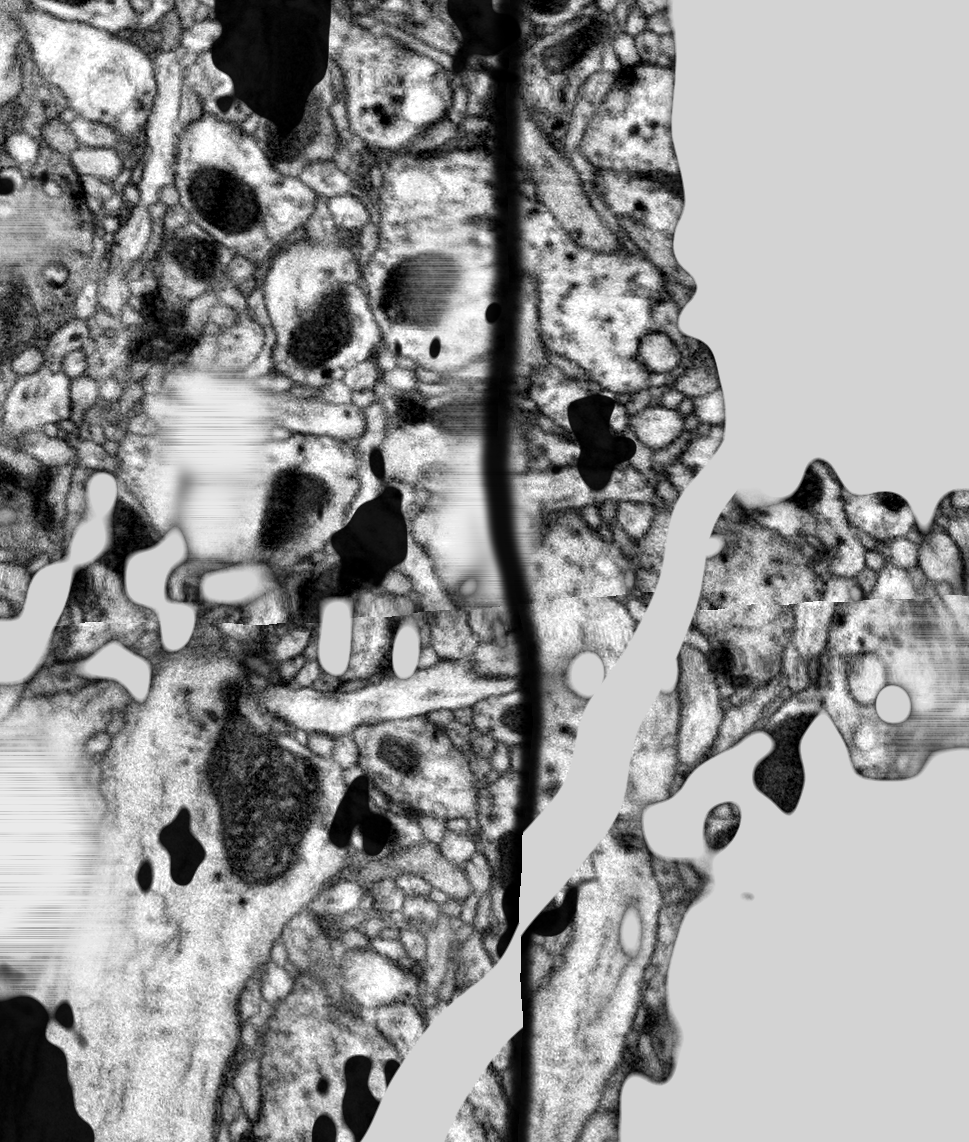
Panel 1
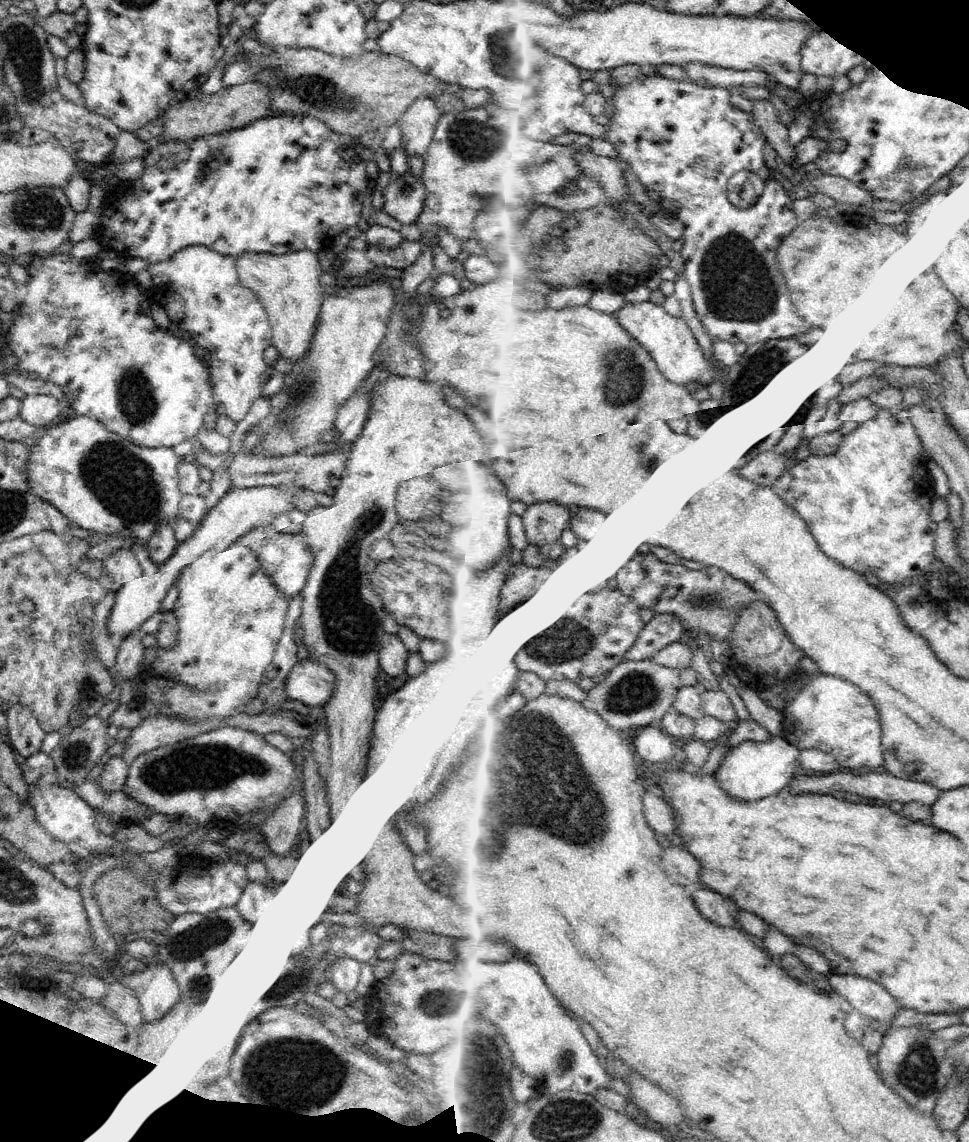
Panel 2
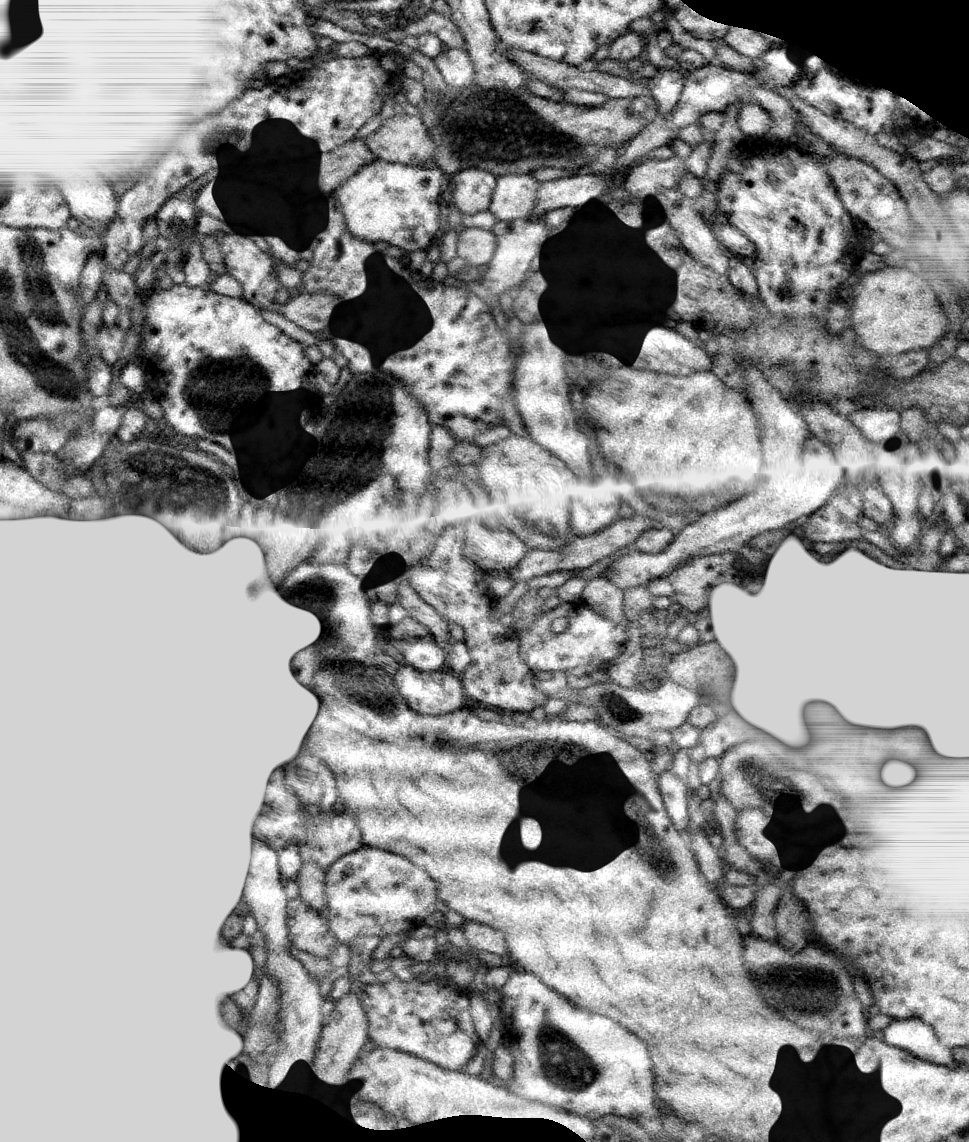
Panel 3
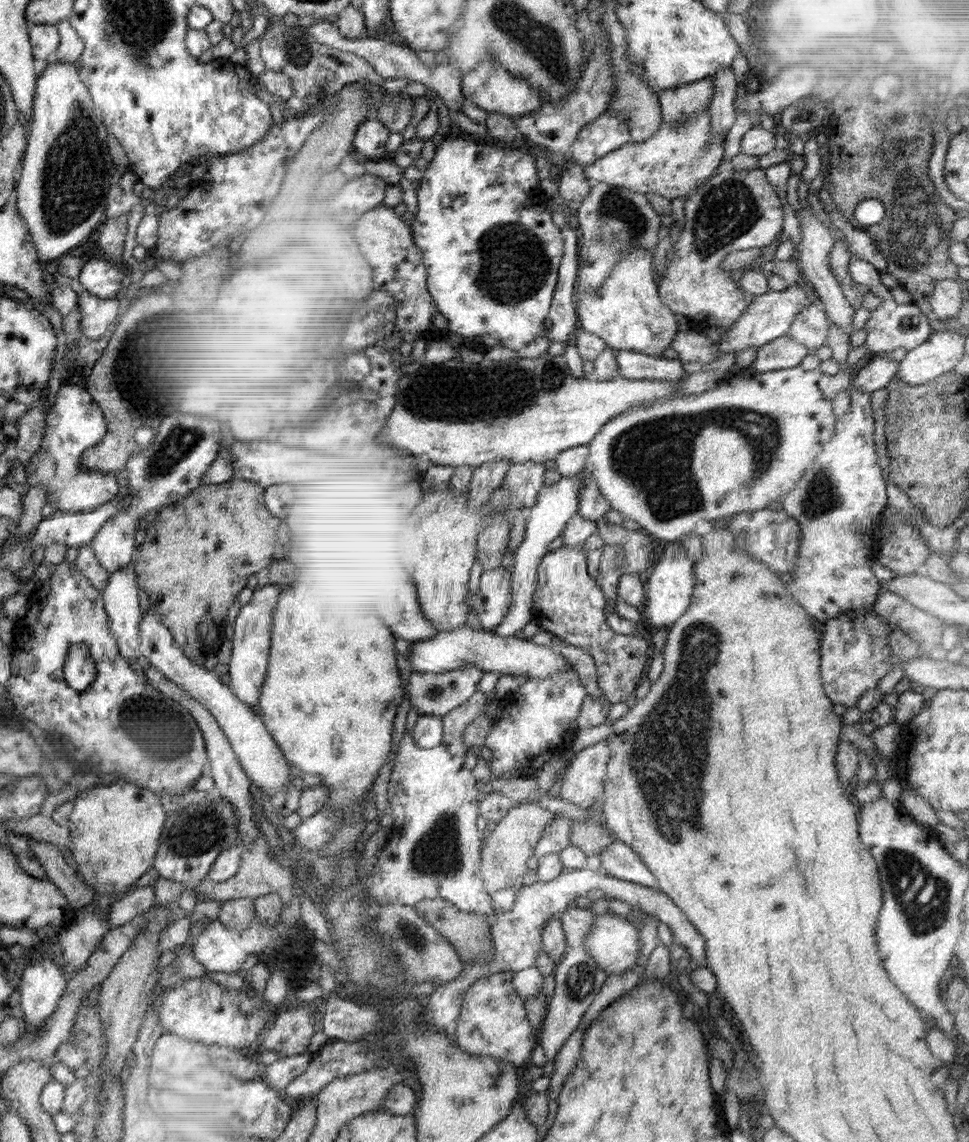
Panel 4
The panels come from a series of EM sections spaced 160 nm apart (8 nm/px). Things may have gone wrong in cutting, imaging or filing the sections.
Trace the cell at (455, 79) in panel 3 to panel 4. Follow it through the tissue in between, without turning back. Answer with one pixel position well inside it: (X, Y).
(98, 315)

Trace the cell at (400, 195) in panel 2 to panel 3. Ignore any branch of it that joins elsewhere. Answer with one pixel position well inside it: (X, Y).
(477, 246)

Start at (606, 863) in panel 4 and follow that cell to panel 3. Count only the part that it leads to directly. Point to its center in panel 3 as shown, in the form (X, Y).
(674, 791)

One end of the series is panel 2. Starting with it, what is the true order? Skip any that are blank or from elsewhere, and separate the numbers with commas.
2, 1, 4, 3

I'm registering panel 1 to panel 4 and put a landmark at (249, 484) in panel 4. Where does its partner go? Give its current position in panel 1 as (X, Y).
(662, 497)

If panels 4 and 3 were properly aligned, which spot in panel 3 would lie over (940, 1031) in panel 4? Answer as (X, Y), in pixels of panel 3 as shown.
(677, 1139)

